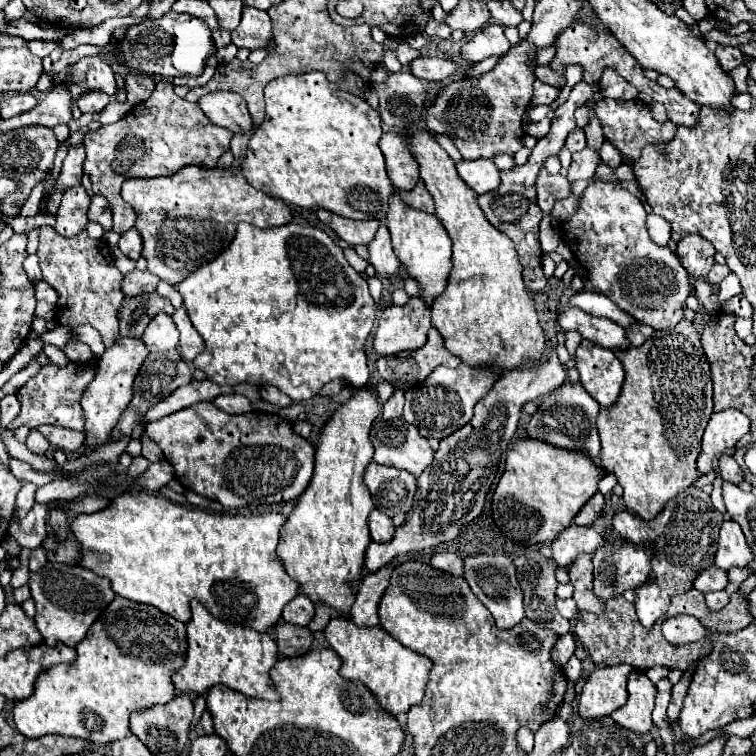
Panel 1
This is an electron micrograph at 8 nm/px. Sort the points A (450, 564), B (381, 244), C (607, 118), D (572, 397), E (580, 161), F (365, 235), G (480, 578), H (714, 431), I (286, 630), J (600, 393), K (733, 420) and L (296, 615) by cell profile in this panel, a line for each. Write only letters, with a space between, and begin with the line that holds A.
A
B
C
D
E
F
G
H K
I
J
L

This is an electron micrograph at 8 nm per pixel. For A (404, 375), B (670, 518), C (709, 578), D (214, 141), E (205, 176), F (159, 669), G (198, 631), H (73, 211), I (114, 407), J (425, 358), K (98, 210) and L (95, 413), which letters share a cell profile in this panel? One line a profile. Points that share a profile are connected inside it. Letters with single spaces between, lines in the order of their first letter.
A J
B
C
D
E
F
G
H
I L
K

